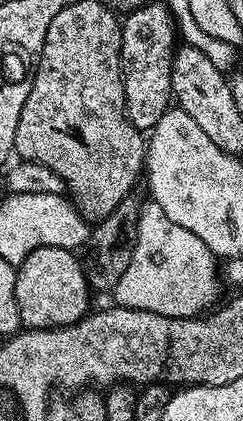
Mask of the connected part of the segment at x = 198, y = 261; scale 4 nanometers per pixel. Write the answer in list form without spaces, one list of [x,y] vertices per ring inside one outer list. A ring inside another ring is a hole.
[[[148,201],[139,214],[132,262],[113,291],[114,301],[125,308],[153,312],[170,318],[194,318],[210,311],[219,294],[221,270],[215,267],[217,255],[189,228],[173,224],[165,212]]]

